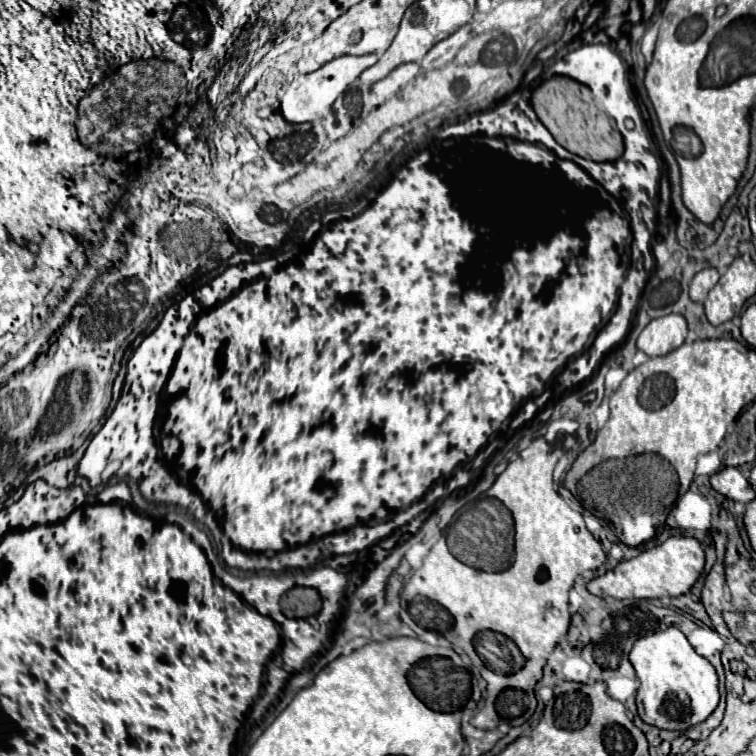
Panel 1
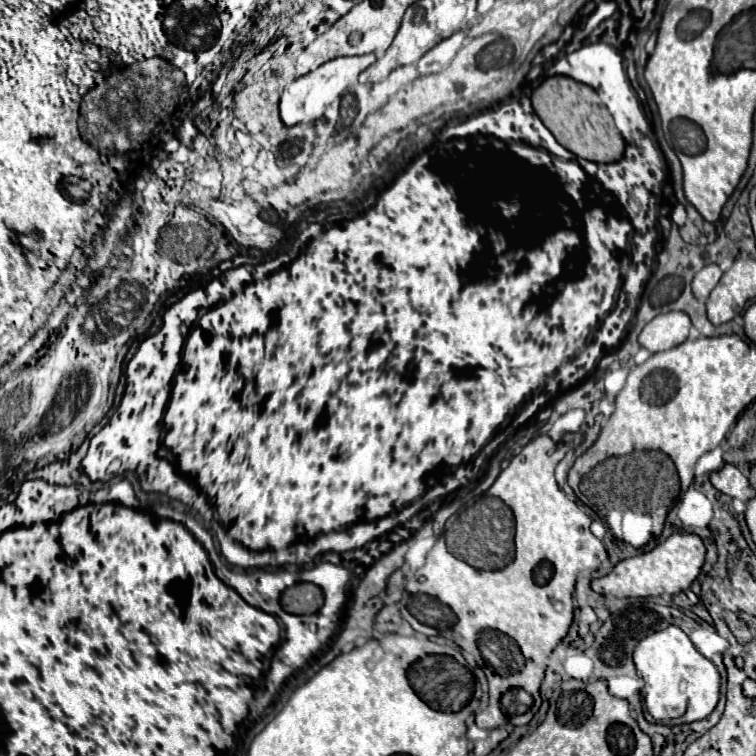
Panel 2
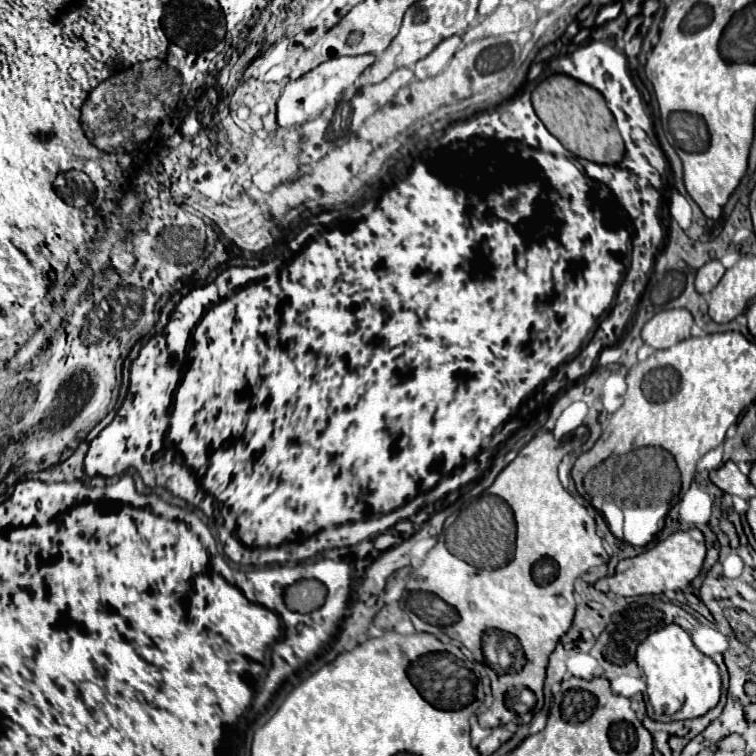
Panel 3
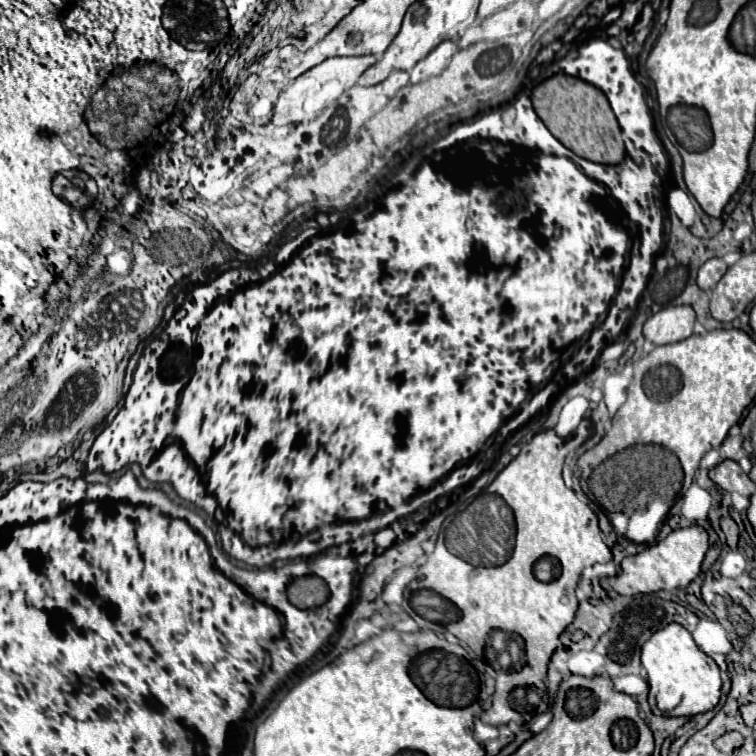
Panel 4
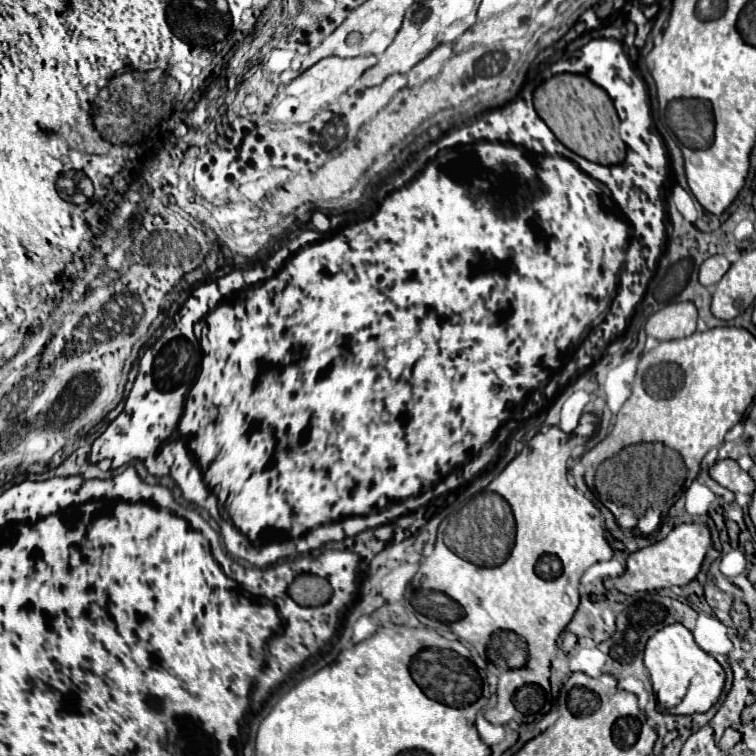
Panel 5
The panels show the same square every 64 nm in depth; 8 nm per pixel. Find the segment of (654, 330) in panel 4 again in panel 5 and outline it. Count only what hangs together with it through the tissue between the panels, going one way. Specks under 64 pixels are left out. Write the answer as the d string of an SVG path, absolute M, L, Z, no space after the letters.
M669 302L646 322L646 334L656 340L680 340L696 332L696 306L692 302Z

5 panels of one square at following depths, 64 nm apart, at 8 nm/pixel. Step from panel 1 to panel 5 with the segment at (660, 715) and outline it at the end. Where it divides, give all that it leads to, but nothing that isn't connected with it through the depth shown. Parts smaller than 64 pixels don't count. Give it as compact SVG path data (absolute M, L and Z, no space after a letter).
M670 624L662 630L658 630L644 648L644 664L650 672L654 694L658 700L658 706L662 710L670 710L678 706L688 692L698 694L698 708L688 708L688 712L708 712L720 698L722 686L724 686L724 670L722 666L714 660L714 656L706 654L696 642L690 630L686 630L682 624Z

